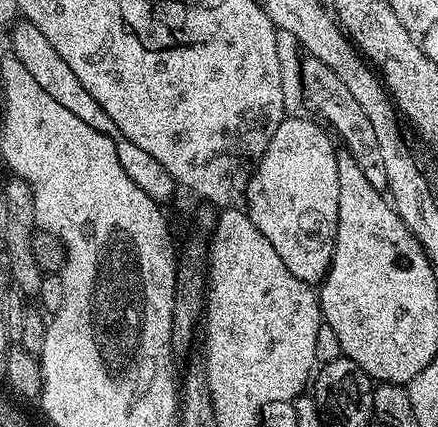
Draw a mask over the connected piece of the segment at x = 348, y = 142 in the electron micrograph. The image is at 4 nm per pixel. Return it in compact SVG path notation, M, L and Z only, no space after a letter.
M309 57L303 58L303 60L302 91L306 94L307 105L315 111L313 114L337 136L340 143L340 138L342 138L341 146L348 153L352 153L356 165L360 165L361 171L364 172L364 177L368 177L368 182L378 191L385 192L388 176L384 170L384 160L380 154L380 145L376 142L376 132L368 122L364 109L360 109L359 103L352 98L348 85L344 85L344 81L340 81L340 77L336 77L336 73L332 73L332 69L328 69L328 65L324 65L324 61Z

